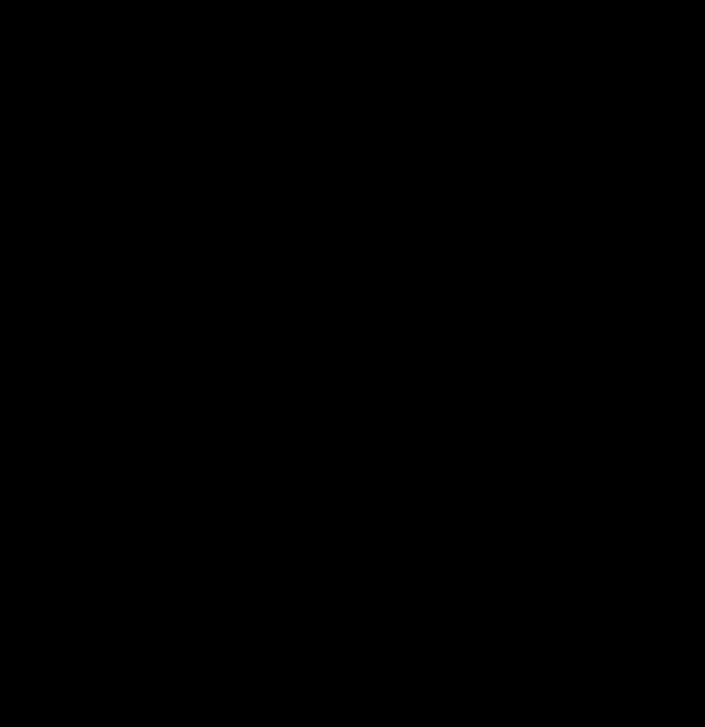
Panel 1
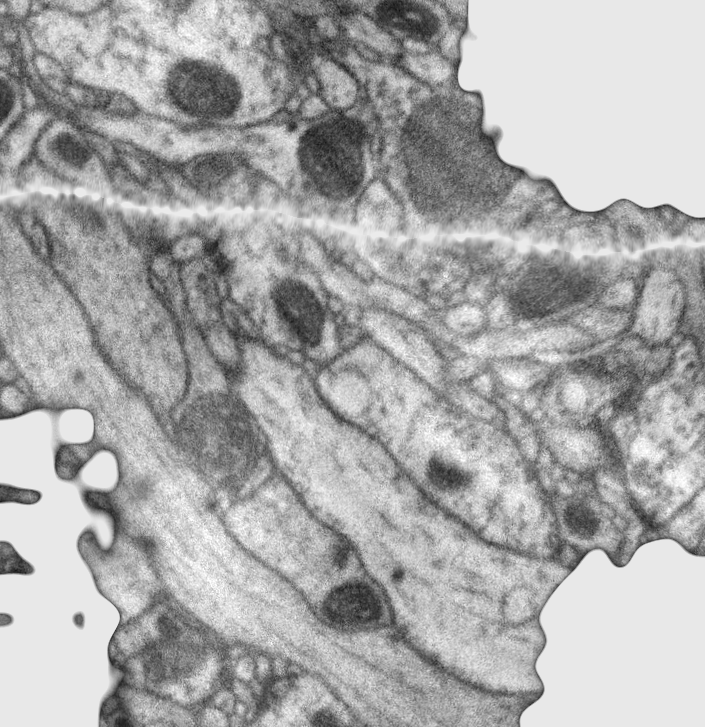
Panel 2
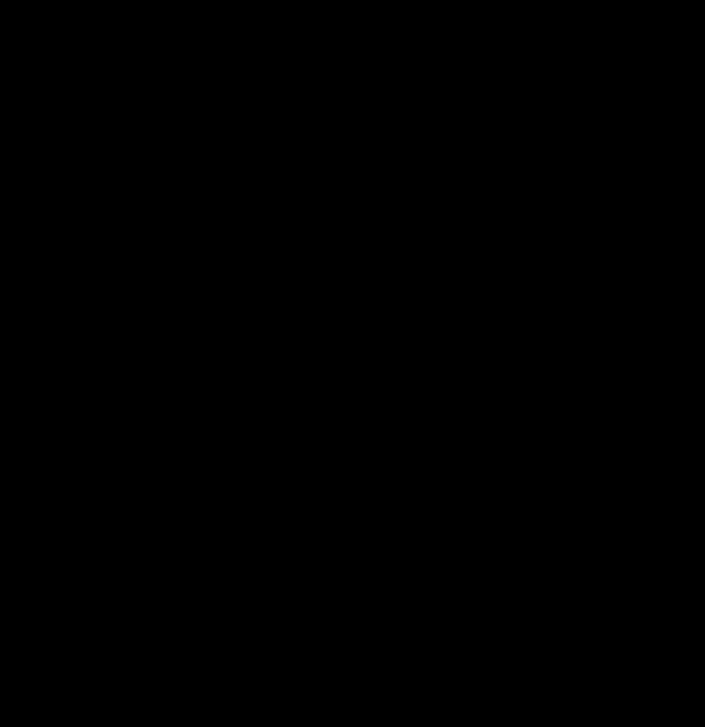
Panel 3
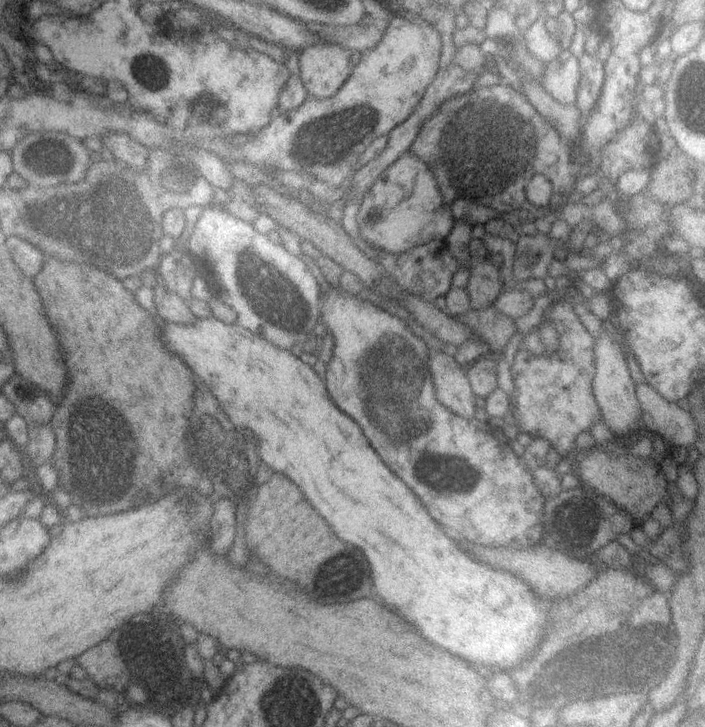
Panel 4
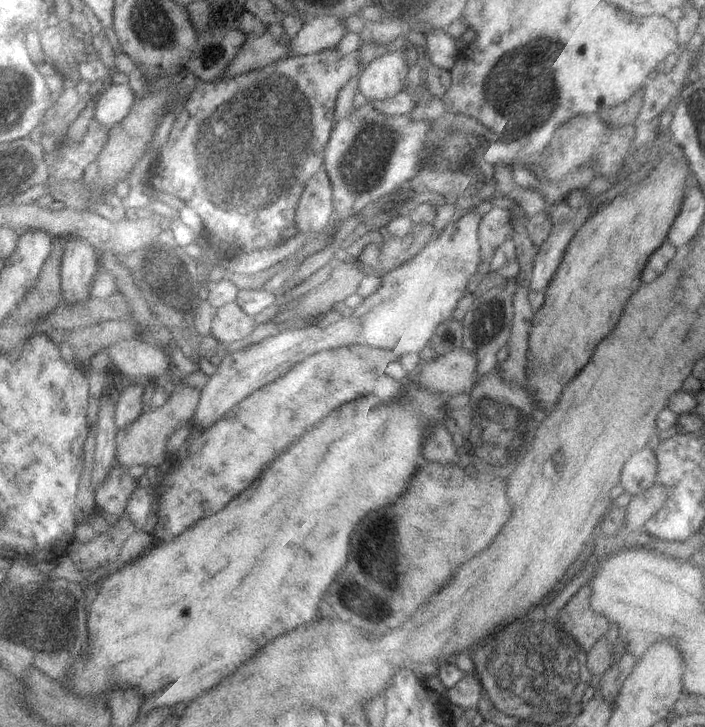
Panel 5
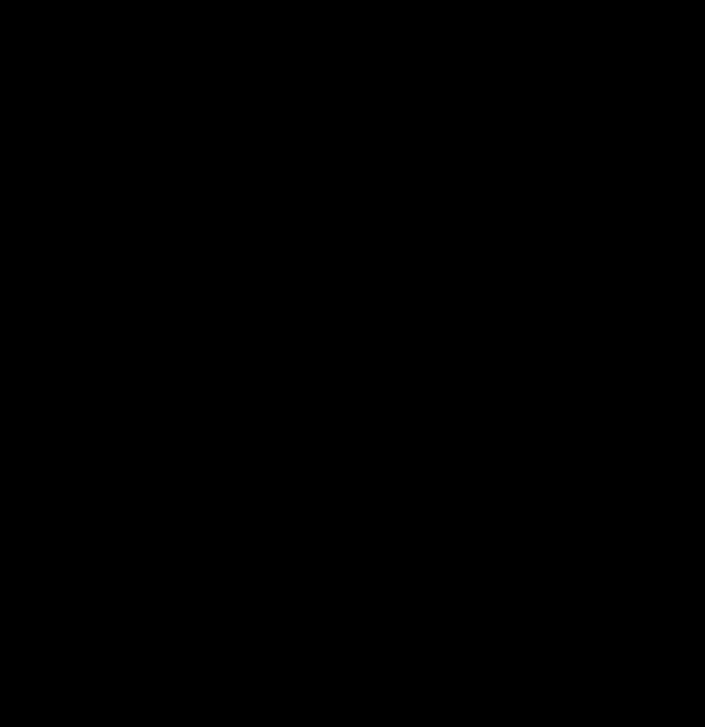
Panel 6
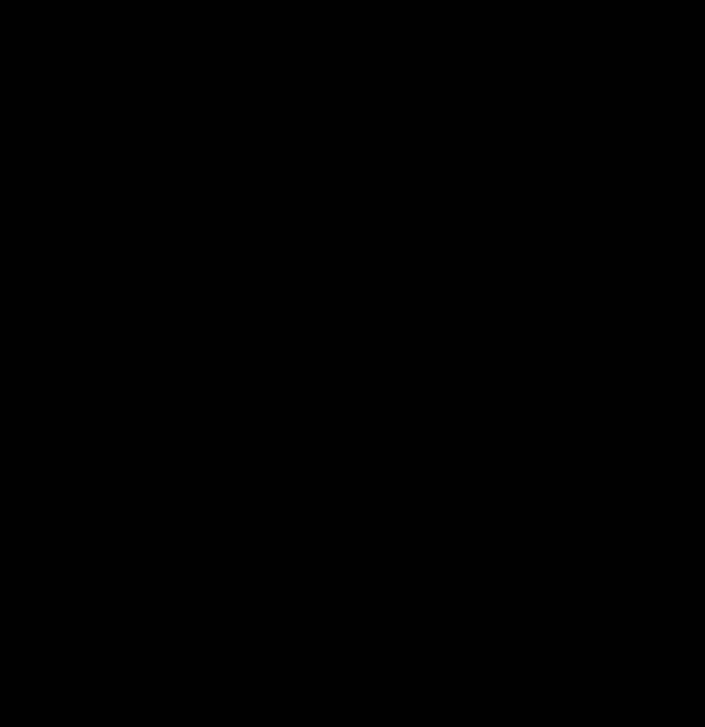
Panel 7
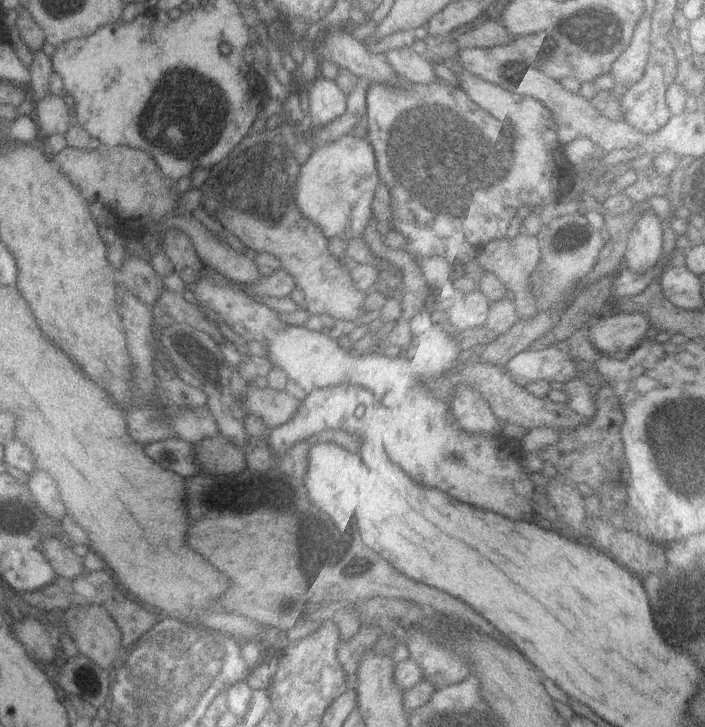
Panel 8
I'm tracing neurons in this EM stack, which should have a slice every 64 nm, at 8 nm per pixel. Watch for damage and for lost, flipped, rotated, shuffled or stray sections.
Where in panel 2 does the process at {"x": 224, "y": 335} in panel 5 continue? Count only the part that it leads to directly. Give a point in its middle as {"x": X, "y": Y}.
{"x": 463, "y": 319}

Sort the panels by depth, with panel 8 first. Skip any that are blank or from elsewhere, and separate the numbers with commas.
8, 5, 2, 4

